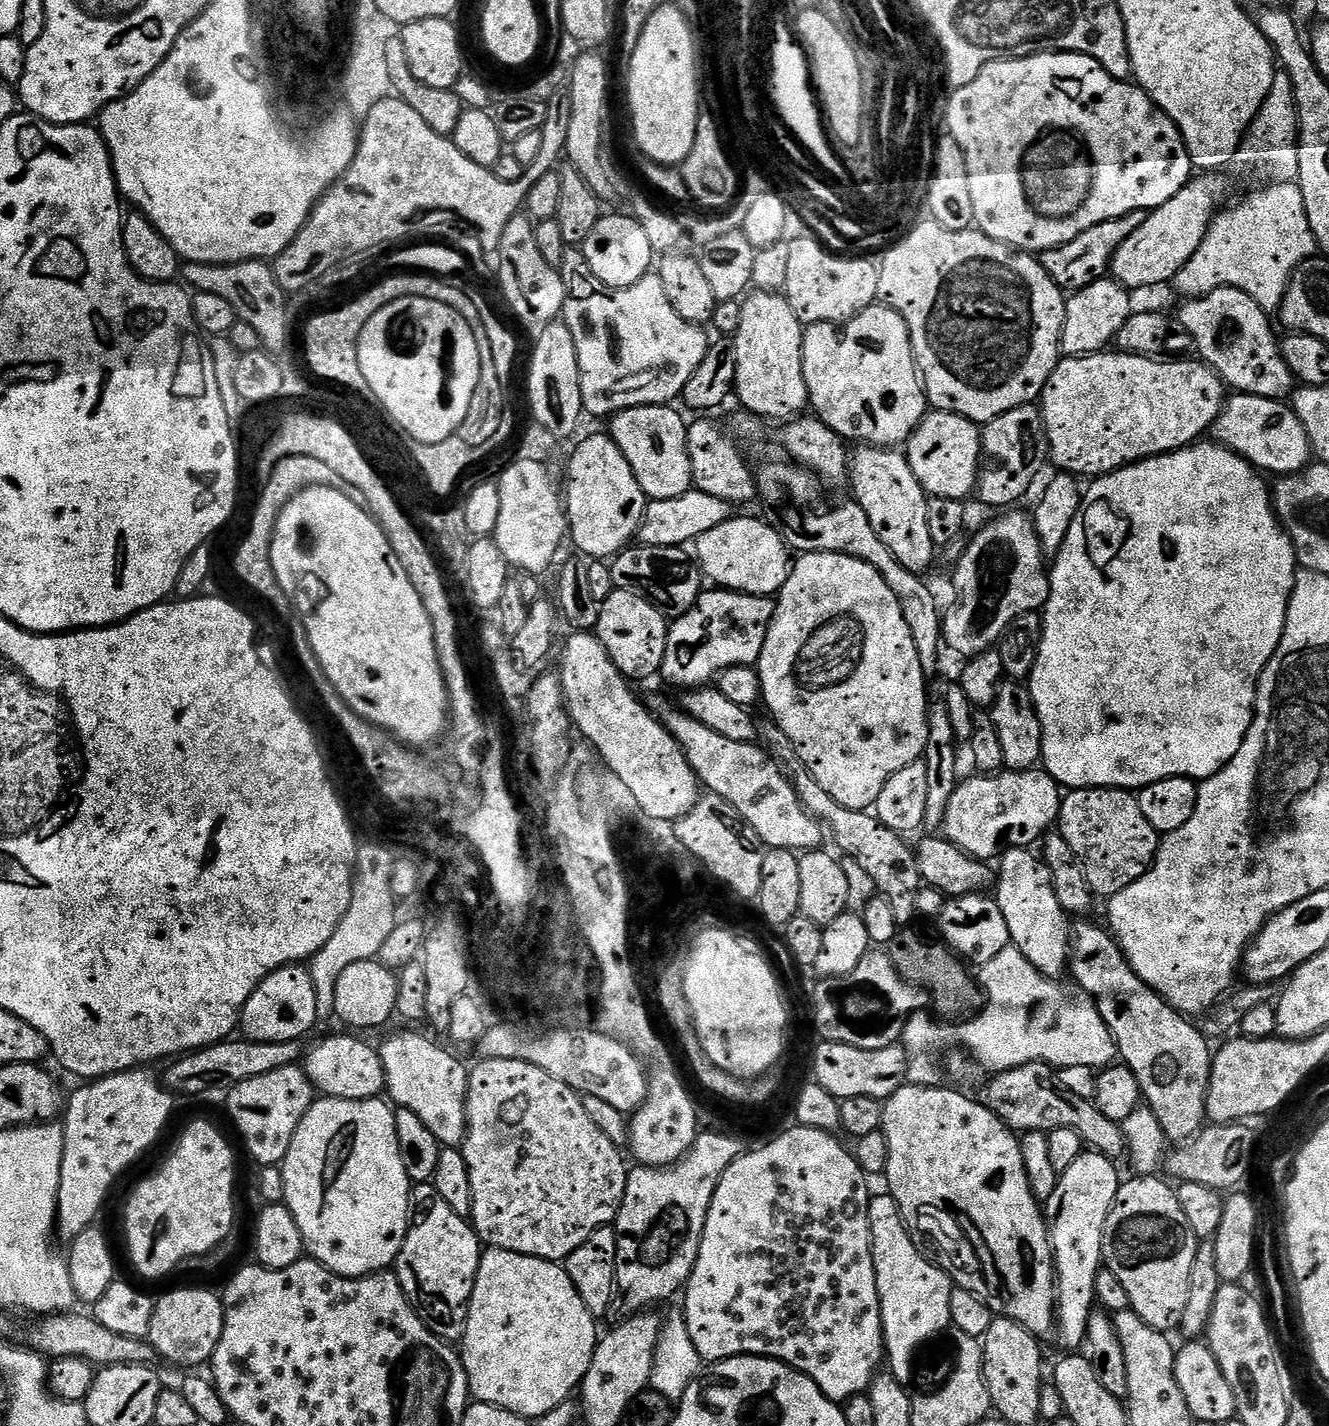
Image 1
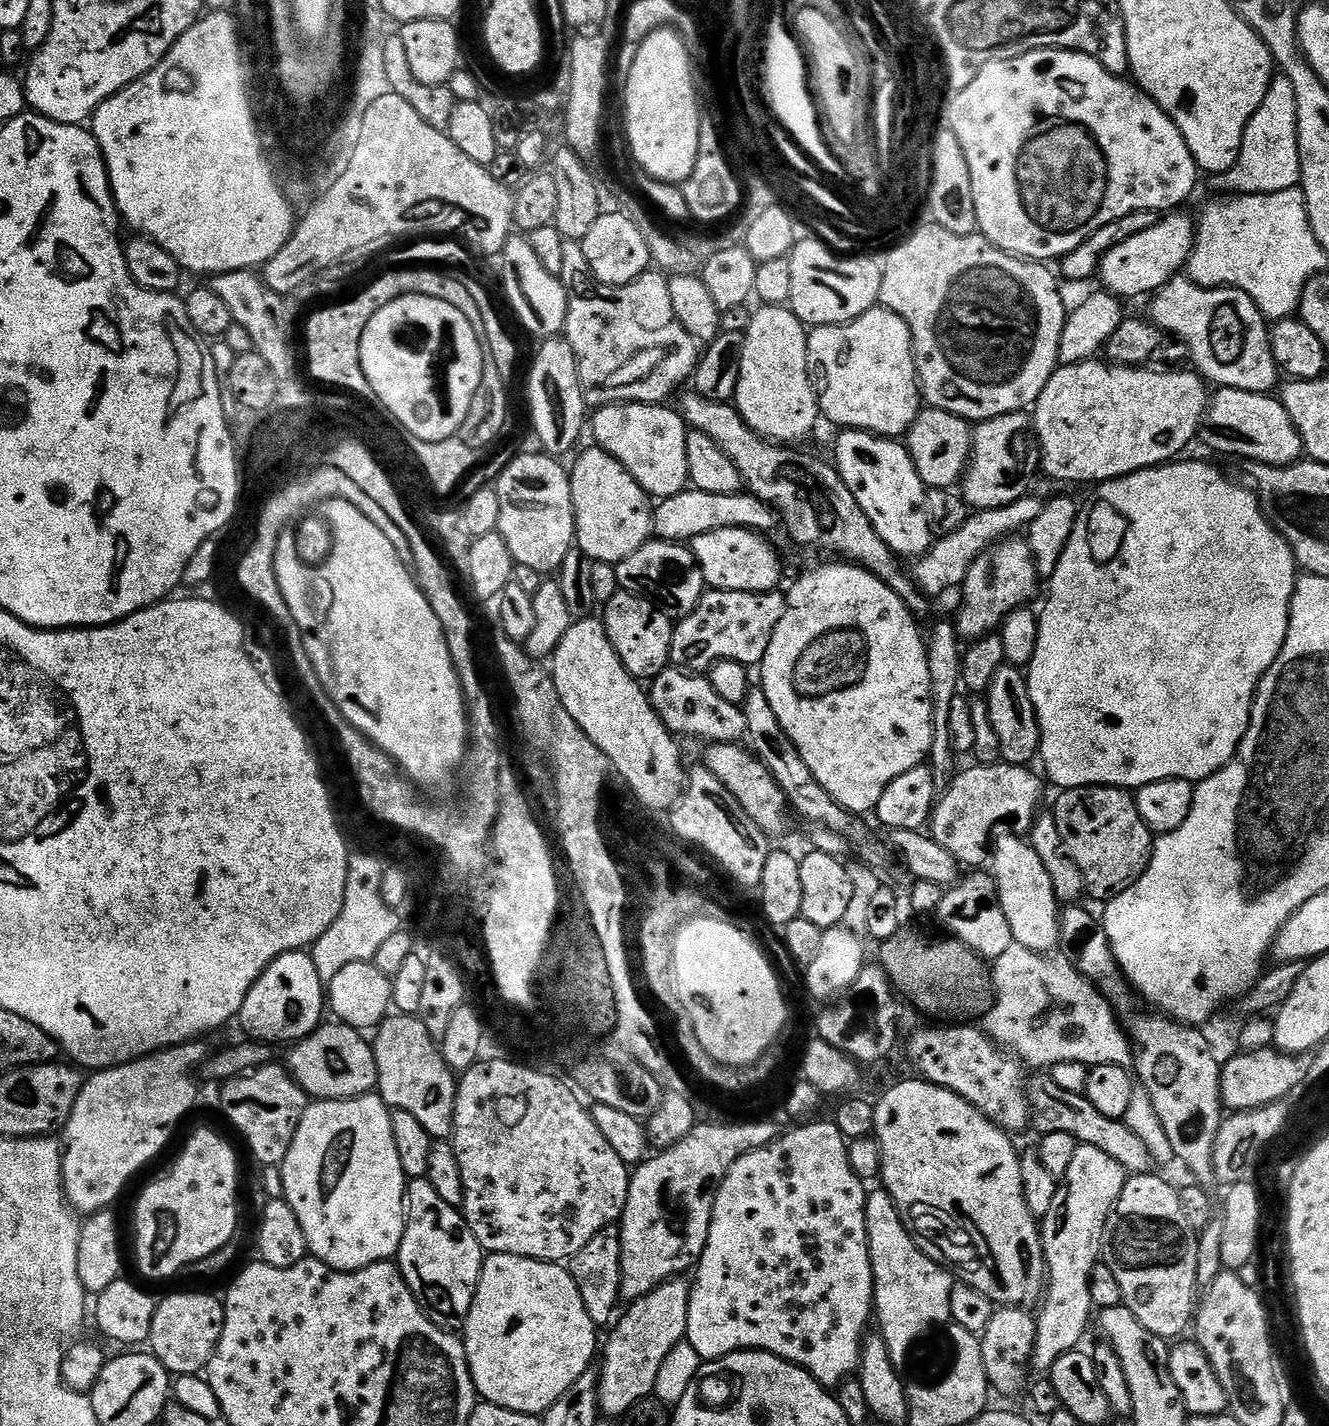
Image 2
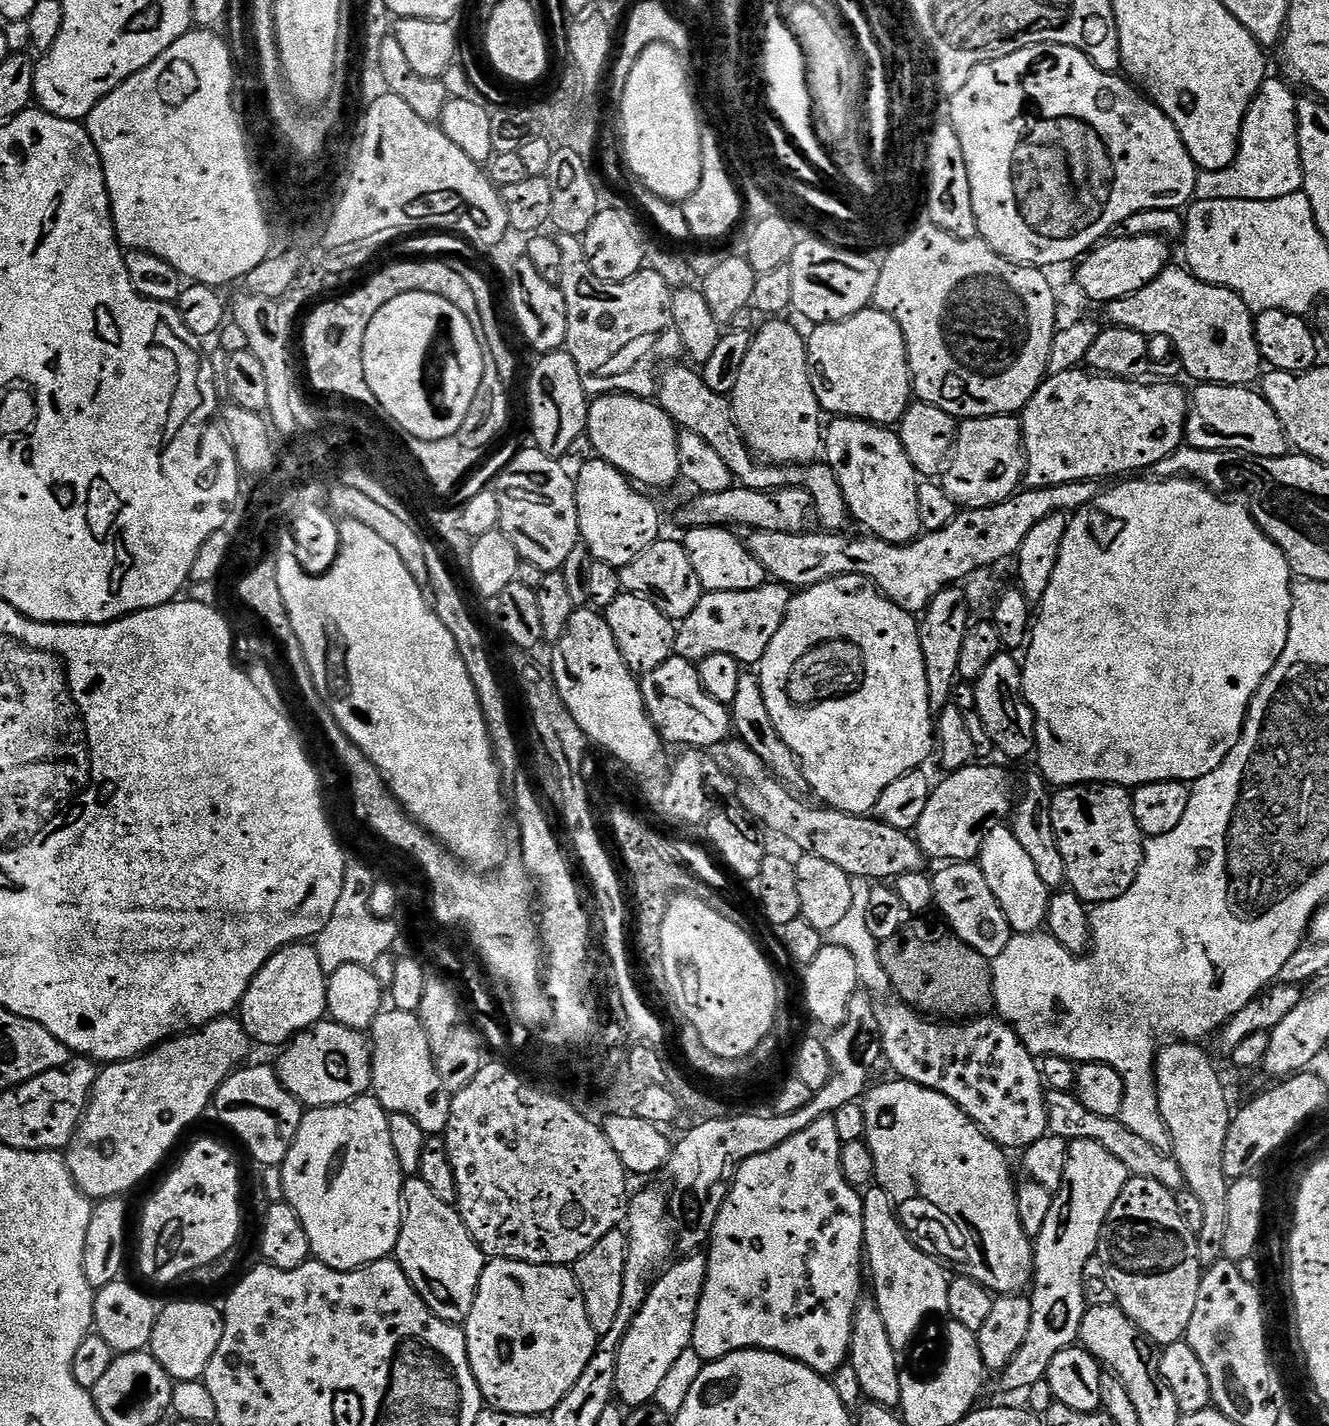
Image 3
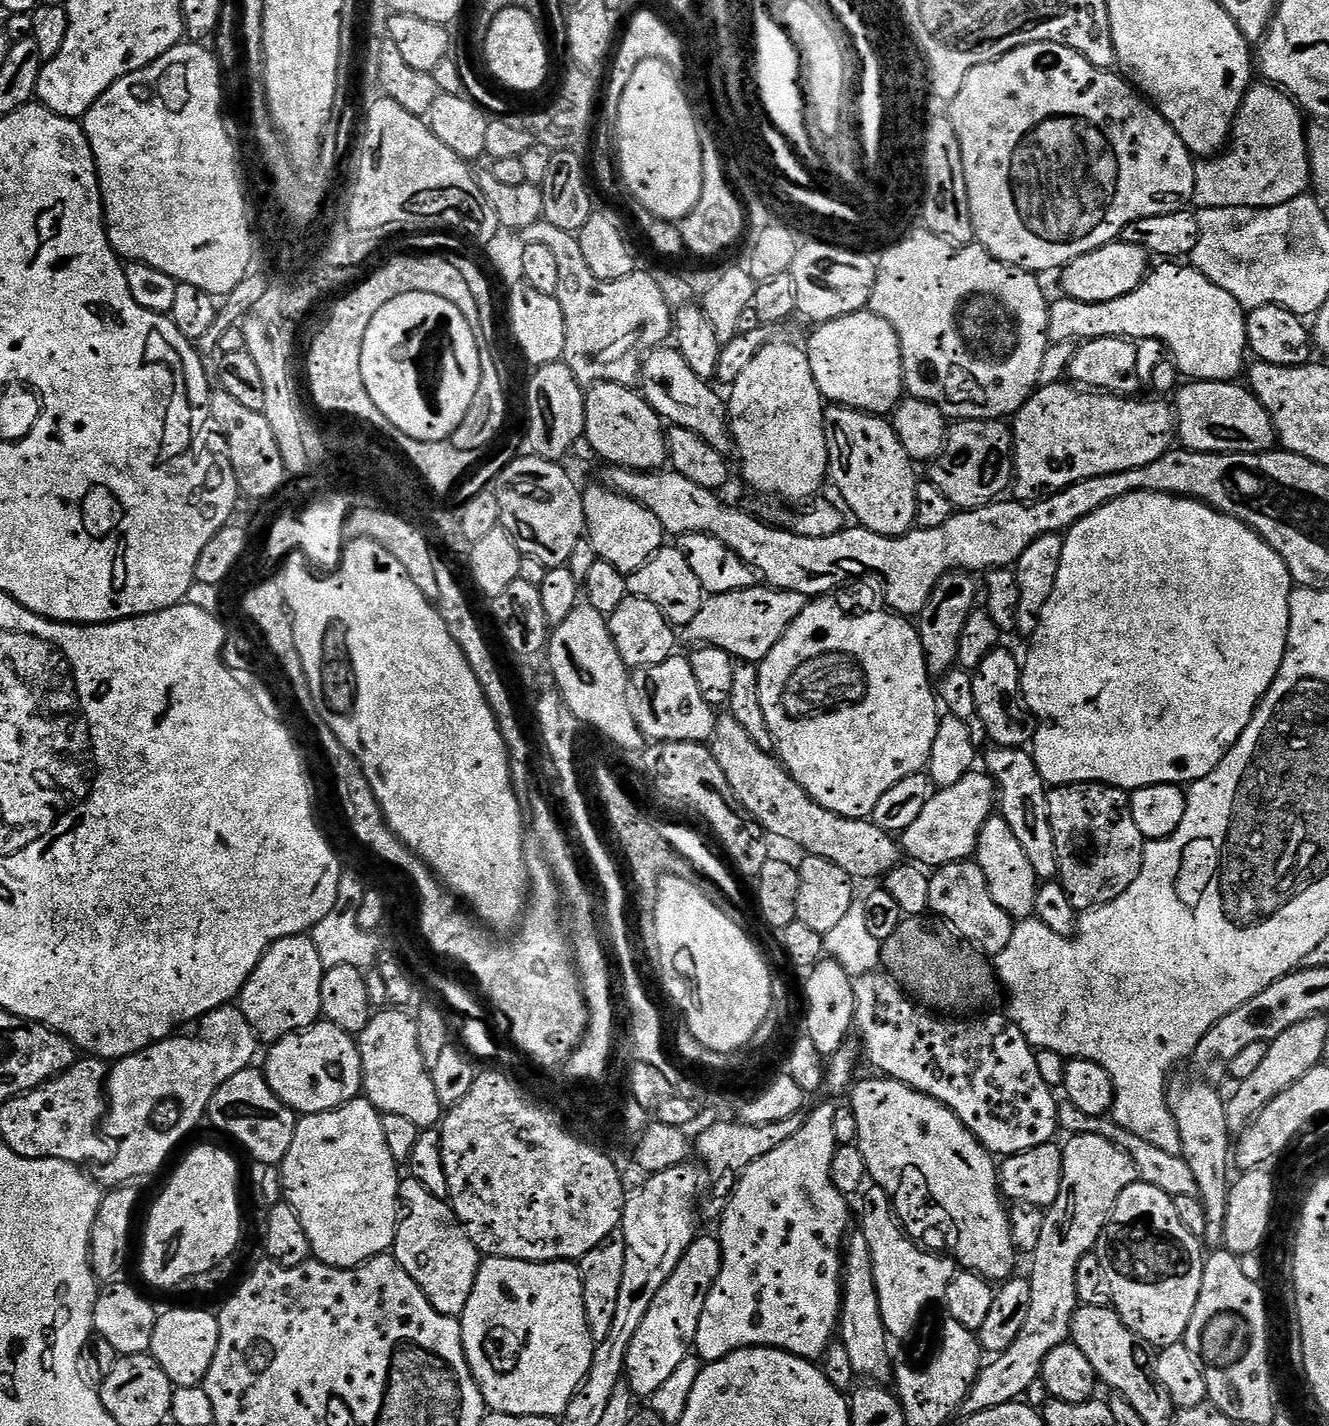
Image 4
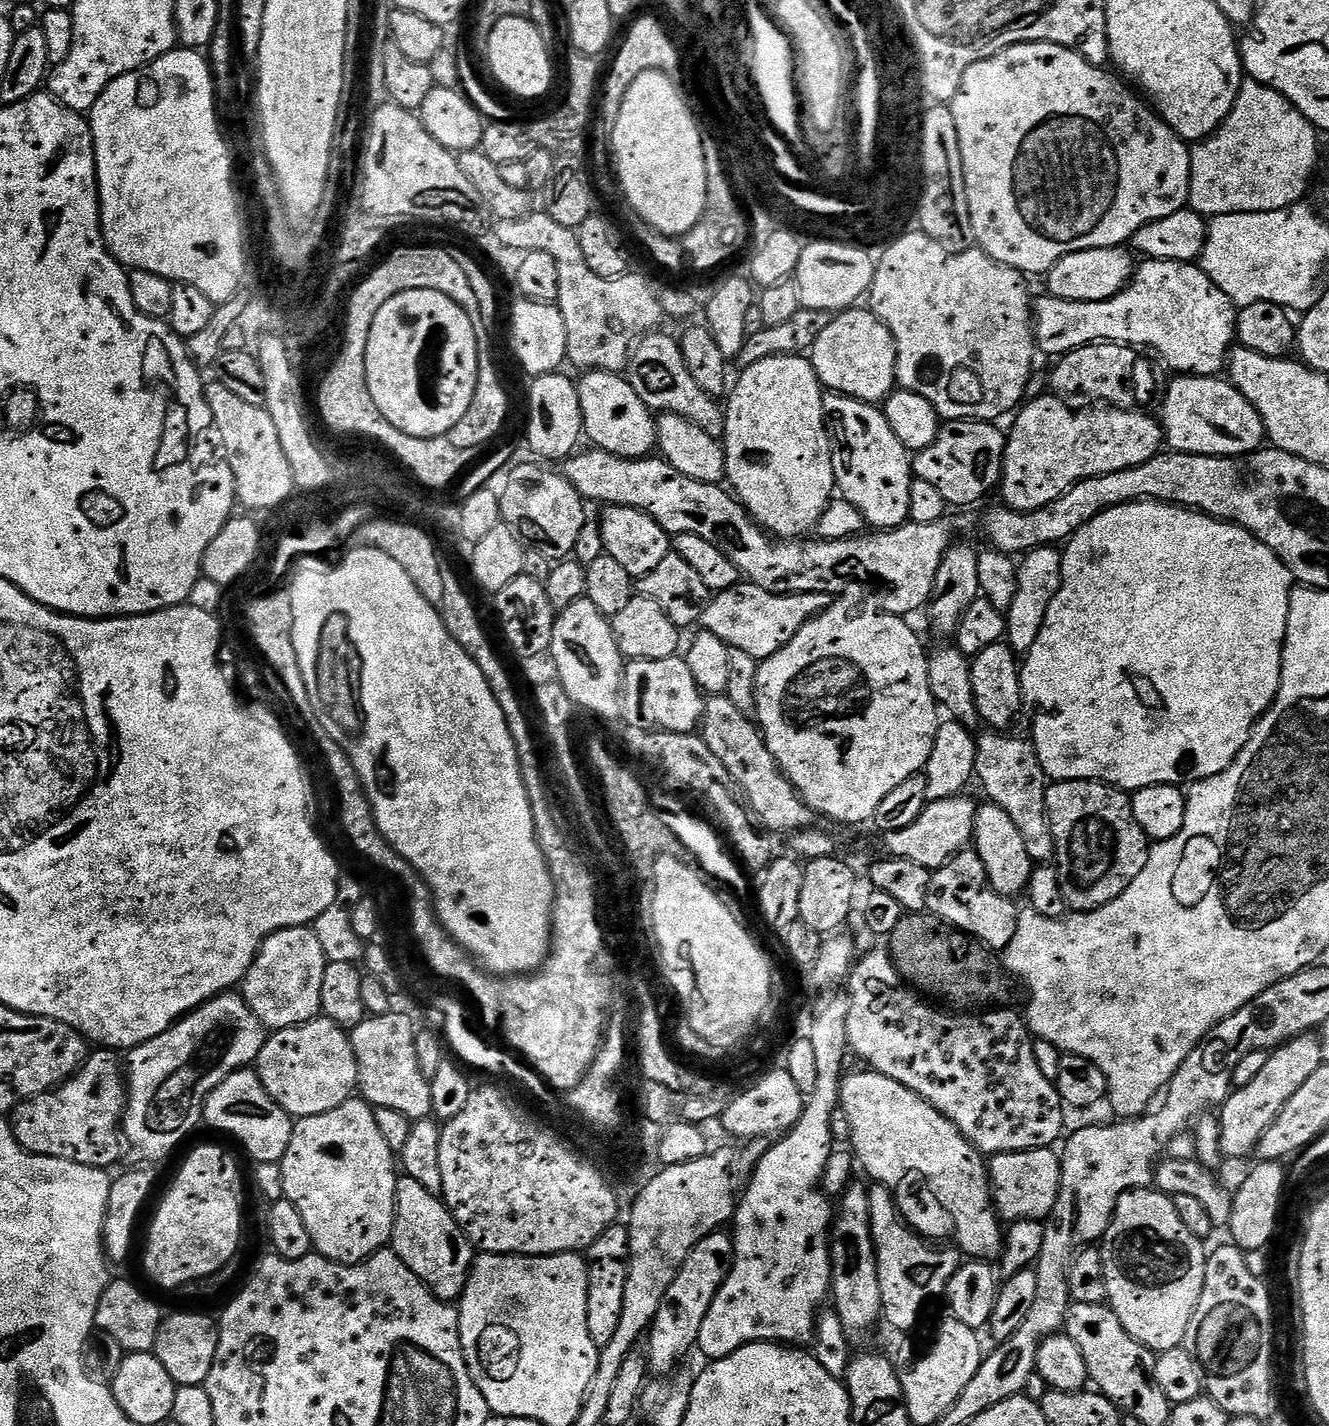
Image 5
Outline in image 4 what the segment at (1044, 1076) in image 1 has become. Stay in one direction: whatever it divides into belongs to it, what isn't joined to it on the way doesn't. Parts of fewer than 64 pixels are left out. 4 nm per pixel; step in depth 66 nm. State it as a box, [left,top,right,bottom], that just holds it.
[1058,1102,1199,1198]

